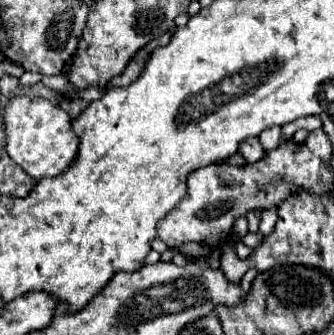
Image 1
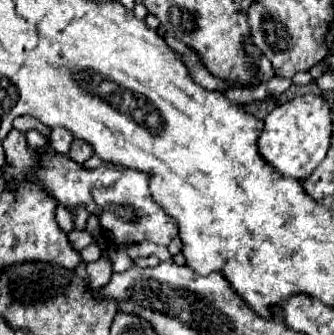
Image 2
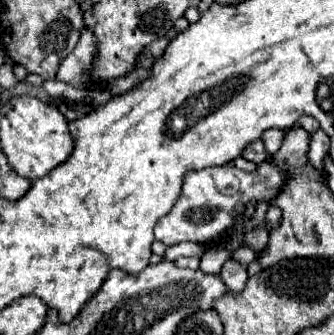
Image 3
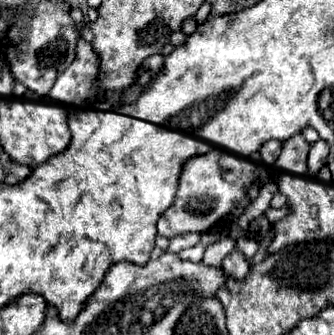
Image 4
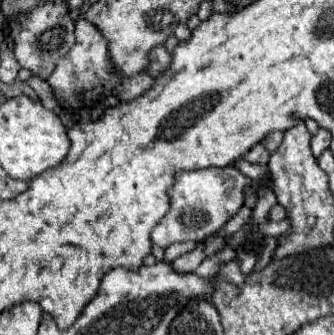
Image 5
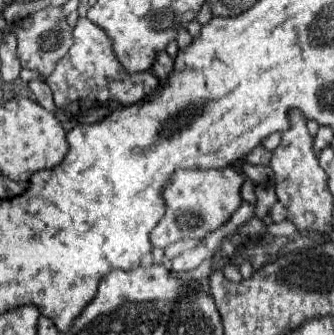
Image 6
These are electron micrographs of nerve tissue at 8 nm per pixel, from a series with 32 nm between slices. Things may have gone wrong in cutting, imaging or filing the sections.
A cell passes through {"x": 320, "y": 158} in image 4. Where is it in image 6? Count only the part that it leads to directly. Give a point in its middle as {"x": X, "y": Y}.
{"x": 324, "y": 138}

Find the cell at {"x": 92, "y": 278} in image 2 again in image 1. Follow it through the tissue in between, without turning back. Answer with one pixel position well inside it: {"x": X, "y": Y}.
{"x": 313, "y": 232}

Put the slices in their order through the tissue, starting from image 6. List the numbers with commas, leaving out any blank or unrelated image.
6, 5, 4, 3, 2, 1

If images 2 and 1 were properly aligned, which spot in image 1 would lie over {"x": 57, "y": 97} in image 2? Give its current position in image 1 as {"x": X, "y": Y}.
{"x": 276, "y": 97}

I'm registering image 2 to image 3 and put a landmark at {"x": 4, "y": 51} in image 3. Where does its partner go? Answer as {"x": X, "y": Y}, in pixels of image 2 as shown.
{"x": 329, "y": 51}

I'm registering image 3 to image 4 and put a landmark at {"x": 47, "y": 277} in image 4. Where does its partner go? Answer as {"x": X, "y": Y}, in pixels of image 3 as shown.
{"x": 44, "y": 284}

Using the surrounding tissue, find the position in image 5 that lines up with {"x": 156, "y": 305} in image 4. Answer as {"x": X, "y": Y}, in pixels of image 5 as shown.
{"x": 152, "y": 312}

